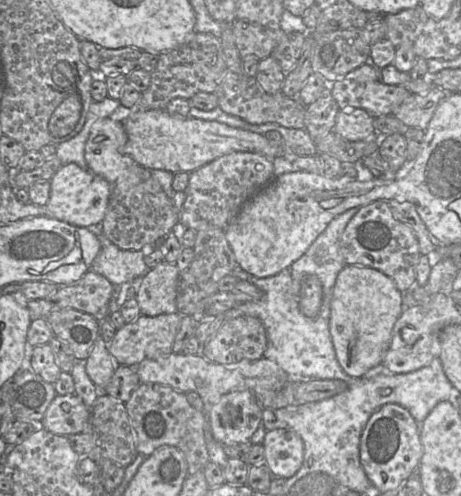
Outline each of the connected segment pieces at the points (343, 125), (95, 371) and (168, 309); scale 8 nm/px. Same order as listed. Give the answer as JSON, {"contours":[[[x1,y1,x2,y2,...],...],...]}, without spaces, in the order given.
{"contours":[[[364,109,340,110,333,131,347,141,363,141,377,134,373,122]],[[99,322,99,331,97,339,95,340,94,346,89,357,85,360,86,372,90,379,93,381,93,383,99,388,99,390,104,391,117,367,118,366,116,360,110,354,109,350,107,349,107,344,104,342,100,334,100,322]],[[162,261,143,276,136,293,141,315,154,317,177,313,177,264]]]}

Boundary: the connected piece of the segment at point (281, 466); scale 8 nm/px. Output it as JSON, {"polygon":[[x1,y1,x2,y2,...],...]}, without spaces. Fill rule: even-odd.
{"polygon":[[277,428,267,431,262,445,266,465,274,477,288,479,301,468,304,459,304,444,294,430]]}

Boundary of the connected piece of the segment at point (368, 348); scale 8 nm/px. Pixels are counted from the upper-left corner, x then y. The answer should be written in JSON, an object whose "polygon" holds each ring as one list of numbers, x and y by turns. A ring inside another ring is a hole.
{"polygon":[[346,265,339,273,331,301,330,335,337,360,350,377,361,378,374,369,381,369,390,346,393,327,403,312,403,293,394,281,382,272,359,265]]}

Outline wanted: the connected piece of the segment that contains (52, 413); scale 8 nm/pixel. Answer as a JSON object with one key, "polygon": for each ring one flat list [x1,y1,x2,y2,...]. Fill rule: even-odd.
{"polygon":[[75,393,56,395,40,426,56,435,70,436,90,429,91,408]]}

